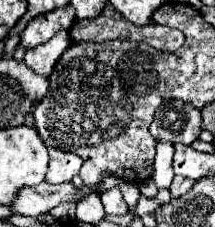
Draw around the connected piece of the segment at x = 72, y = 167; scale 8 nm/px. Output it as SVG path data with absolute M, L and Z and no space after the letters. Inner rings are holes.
M49 149L49 169L47 169L47 183L65 183L71 181L81 165L83 159L79 159L75 153L67 153L67 151L59 151L59 149Z

